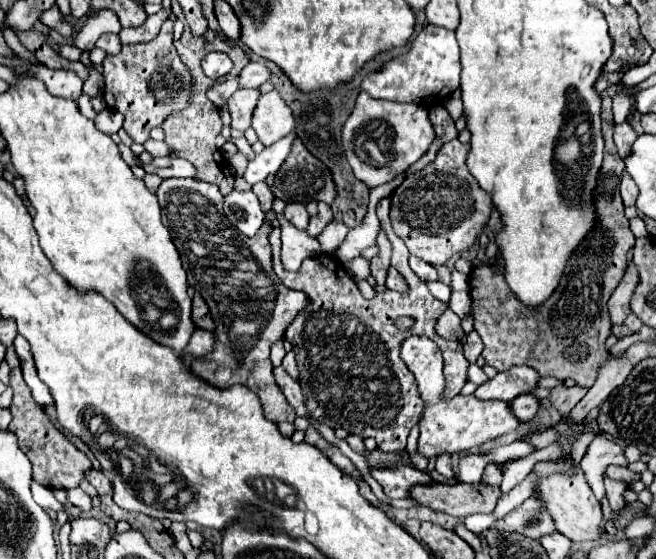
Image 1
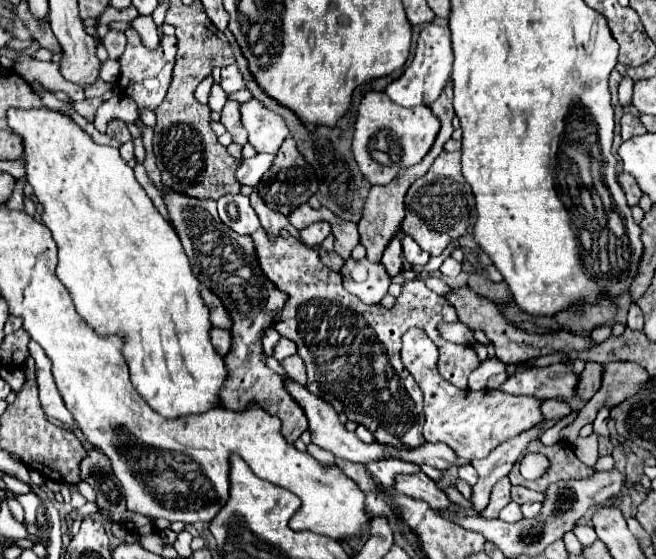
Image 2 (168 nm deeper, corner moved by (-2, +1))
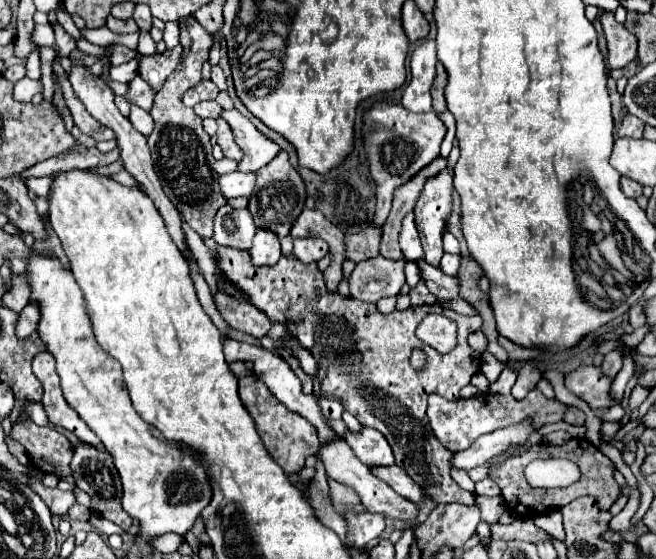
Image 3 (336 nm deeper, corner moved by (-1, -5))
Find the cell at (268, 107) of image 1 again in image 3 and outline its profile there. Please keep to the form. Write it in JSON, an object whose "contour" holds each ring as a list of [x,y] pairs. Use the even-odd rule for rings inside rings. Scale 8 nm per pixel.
{"contour":[[[237,109],[223,111],[221,115],[231,125],[235,141],[245,153],[243,159],[239,161],[237,171],[253,171],[255,173],[279,153],[279,145],[273,143],[271,139],[267,139],[263,133],[259,133],[255,129],[255,125],[249,121],[249,117],[241,115]]]}

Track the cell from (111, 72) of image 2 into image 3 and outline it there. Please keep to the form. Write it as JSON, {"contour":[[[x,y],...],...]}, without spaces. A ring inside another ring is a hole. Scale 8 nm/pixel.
{"contour":[[[137,53],[135,59],[131,59],[129,63],[125,63],[125,65],[119,65],[119,67],[111,67],[111,69],[109,69],[109,75],[111,75],[111,79],[113,79],[113,81],[119,81],[119,83],[129,83],[129,81],[133,81],[133,77],[137,75],[137,58],[139,56],[139,53]]]}

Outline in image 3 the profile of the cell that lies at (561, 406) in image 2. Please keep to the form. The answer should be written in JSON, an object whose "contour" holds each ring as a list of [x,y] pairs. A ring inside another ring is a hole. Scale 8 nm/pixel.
{"contour":[[[567,407],[565,415],[563,415],[563,421],[569,423],[569,425],[583,425],[585,423],[585,415],[577,407]]]}

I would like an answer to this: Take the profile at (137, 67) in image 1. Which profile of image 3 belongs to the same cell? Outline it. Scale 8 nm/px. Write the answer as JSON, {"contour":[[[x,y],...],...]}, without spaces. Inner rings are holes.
{"contour":[[[181,45],[167,49],[165,53],[155,53],[151,57],[141,57],[139,59],[139,75],[155,89],[159,91],[165,83],[165,79],[173,73],[175,65],[181,61]]]}

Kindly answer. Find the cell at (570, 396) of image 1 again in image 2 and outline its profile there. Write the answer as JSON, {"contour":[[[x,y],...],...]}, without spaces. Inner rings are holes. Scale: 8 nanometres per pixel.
{"contour":[[[586,363],[586,369],[580,375],[580,383],[578,383],[578,397],[580,399],[592,399],[594,393],[600,389],[602,383],[602,373],[604,373],[604,365],[600,363]]]}

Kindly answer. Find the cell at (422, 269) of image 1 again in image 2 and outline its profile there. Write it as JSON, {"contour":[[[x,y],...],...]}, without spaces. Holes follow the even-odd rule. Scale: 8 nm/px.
{"contour":[[[404,235],[402,247],[404,247],[404,259],[406,259],[408,263],[412,263],[412,265],[426,265],[426,263],[428,263],[430,255],[424,253],[410,235]]]}

